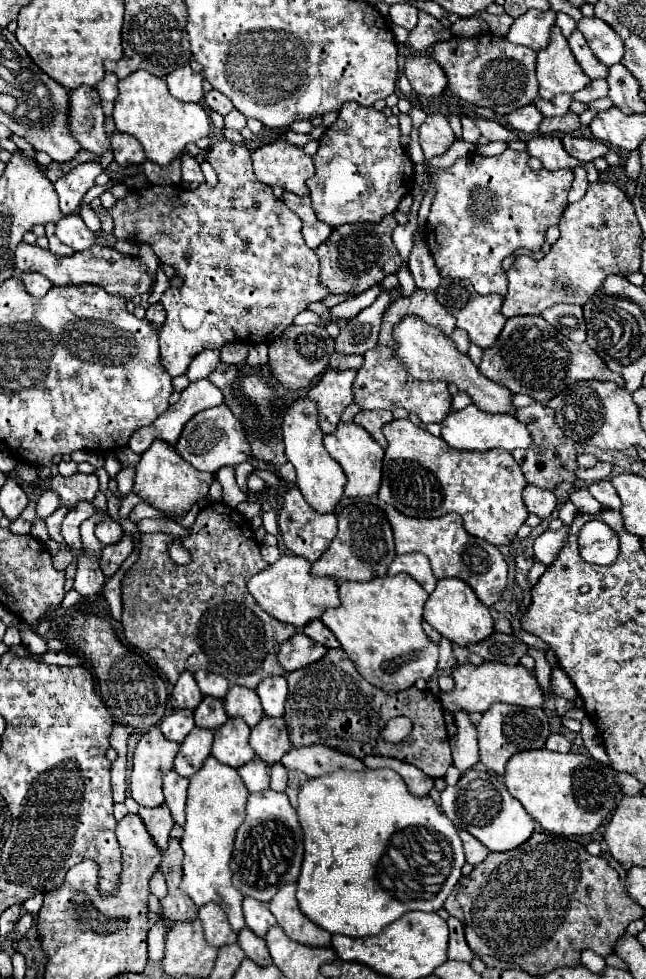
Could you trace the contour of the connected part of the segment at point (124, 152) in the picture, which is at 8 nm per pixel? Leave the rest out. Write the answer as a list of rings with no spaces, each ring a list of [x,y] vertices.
[[[114,132],[110,140],[112,140],[112,150],[114,150],[114,160],[120,166],[138,166],[146,160],[142,144],[134,136]]]

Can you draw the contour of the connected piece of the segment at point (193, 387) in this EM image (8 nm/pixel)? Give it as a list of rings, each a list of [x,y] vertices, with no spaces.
[[[206,378],[198,380],[198,382],[190,384],[182,392],[180,400],[176,404],[172,404],[164,414],[160,414],[154,420],[154,424],[150,424],[146,428],[138,428],[134,432],[134,436],[130,438],[128,446],[136,454],[144,454],[154,440],[162,440],[162,442],[174,446],[184,424],[192,416],[196,416],[202,410],[214,408],[218,404],[222,404],[222,392],[210,380],[206,380]]]

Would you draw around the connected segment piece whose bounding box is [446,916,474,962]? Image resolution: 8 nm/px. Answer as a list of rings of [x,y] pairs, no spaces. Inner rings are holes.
[[[448,918],[448,928],[450,928],[450,942],[448,942],[448,958],[450,960],[462,960],[470,962],[474,958],[474,952],[468,948],[464,940],[464,926],[458,922],[458,918]]]

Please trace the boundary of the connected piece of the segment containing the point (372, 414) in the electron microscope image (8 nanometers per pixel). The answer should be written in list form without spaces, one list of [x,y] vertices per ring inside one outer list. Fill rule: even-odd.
[[[360,410],[354,416],[354,422],[360,424],[362,428],[366,428],[370,432],[370,436],[386,448],[386,438],[382,434],[382,426],[388,424],[392,420],[392,412],[390,410]]]

